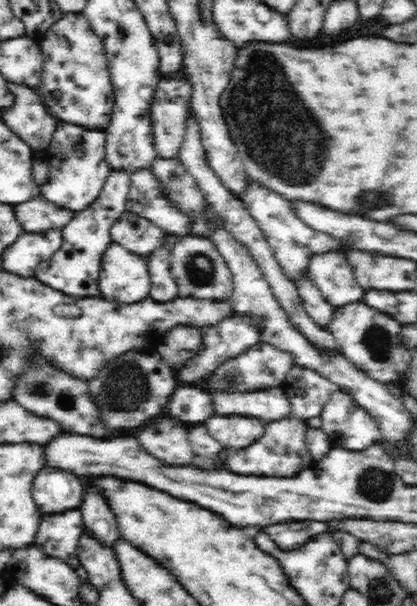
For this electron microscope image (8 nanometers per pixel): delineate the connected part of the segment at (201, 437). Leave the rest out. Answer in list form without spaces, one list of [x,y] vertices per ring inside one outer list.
[[[204,422],[200,425],[186,425],[188,439],[193,451],[193,463],[208,469],[223,467],[225,446],[209,432]]]

